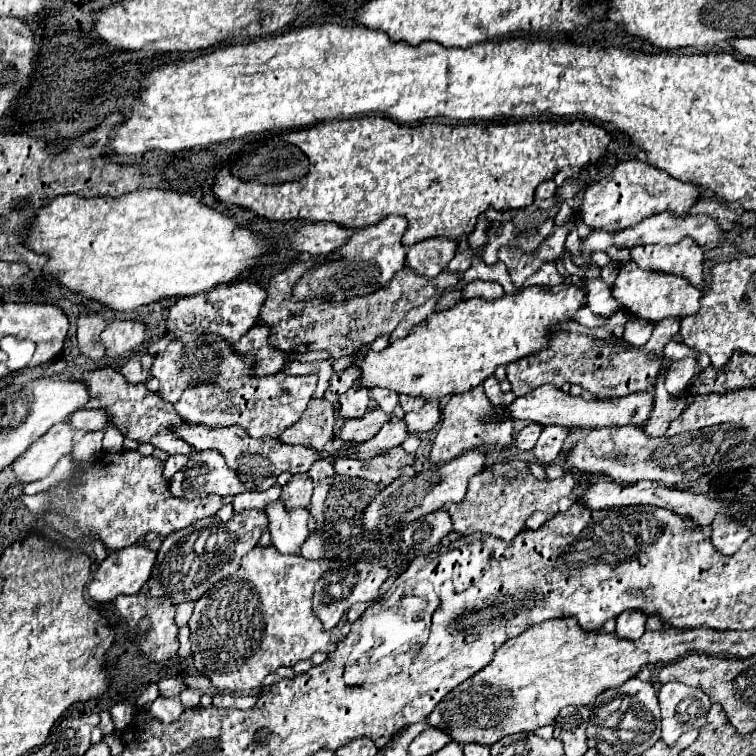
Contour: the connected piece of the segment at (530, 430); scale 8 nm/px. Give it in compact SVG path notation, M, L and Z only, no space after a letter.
M526 424L526 426L518 432L518 436L516 436L516 440L514 440L514 446L516 446L518 450L530 450L532 444L536 444L540 432L542 432L542 424Z

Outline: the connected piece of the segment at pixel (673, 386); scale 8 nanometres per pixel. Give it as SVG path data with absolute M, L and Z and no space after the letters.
M682 358L672 362L668 378L666 378L666 390L672 396L682 396L690 384L690 380L696 374L696 358Z

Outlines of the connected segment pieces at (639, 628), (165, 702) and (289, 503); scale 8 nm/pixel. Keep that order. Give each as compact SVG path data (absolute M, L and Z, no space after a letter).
M622 612L616 618L616 636L626 640L638 640L644 634L646 616L640 616L640 612Z
M158 696L158 698L154 700L154 704L150 706L152 716L154 716L156 720L164 722L164 724L176 722L178 716L182 714L182 710L184 710L184 708L182 708L182 704L180 704L178 698L176 698L176 700L168 700L168 698L162 698L162 696Z
M294 474L290 482L282 486L280 500L288 510L308 508L310 498L312 498L312 480L308 478L308 474Z

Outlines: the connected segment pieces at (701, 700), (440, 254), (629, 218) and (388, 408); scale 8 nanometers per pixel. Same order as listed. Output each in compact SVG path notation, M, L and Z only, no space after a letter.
M668 682L658 690L662 710L662 740L672 746L684 732L700 728L706 722L710 700L698 690L682 682Z
M428 238L408 246L406 264L416 268L416 272L420 272L422 276L432 278L448 266L456 250L458 242L452 238Z
M624 160L614 166L610 174L592 182L582 194L580 222L590 230L624 230L642 218L652 214L670 212L672 216L684 216L690 206L698 200L700 192L696 186L680 182L668 176L664 170L642 162L642 160Z
M372 388L372 390L370 390L370 398L374 398L376 404L378 404L386 414L392 414L394 406L398 404L398 394L392 392L392 390L386 390L386 388Z

